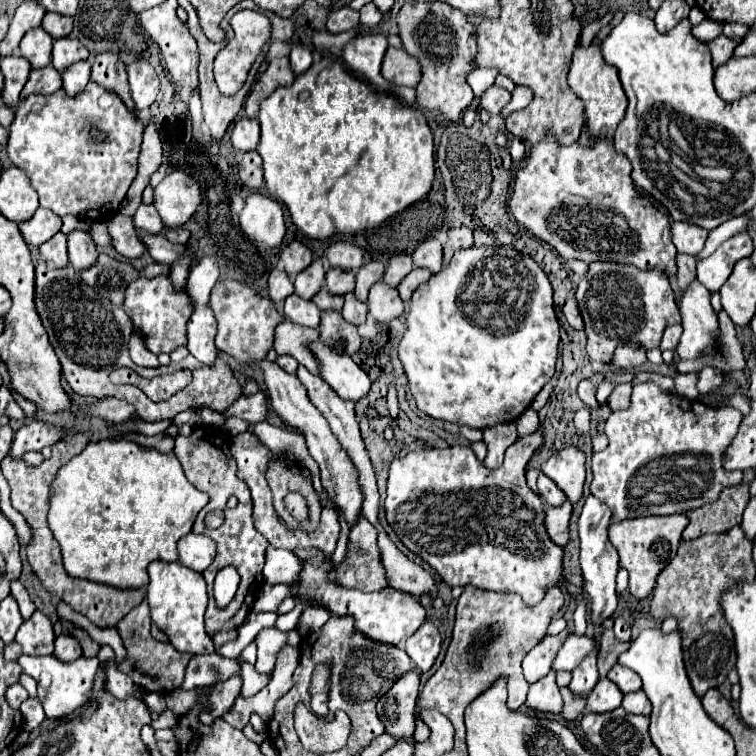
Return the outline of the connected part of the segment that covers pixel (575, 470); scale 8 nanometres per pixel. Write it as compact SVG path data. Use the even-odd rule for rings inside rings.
M568 446L558 454L550 456L548 462L542 464L542 472L558 484L558 488L568 496L572 504L578 502L582 496L582 486L586 476L584 462L586 462L584 452L580 452L574 446Z

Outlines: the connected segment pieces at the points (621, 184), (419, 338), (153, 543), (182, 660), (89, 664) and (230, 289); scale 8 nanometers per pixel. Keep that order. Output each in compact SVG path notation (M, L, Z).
M546 138L546 140L542 140L538 146L532 146L528 160L520 162L520 166L518 166L518 170L516 170L516 178L514 178L514 184L512 184L512 198L510 198L510 202L508 202L510 214L512 214L528 232L536 234L538 238L546 240L552 248L556 248L556 252L558 252L564 260L576 258L576 260L584 260L584 262L598 262L598 260L602 260L602 262L616 262L616 264L632 264L632 266L636 266L636 268L640 268L640 270L658 268L658 270L666 272L668 276L672 276L672 274L676 274L676 270L678 270L678 266L676 266L676 254L678 254L678 250L676 250L676 246L672 244L670 222L668 222L668 218L666 218L648 198L644 198L644 196L634 188L632 178L630 178L630 172L632 172L632 166L630 166L628 158L622 156L622 154L618 154L618 152L614 150L614 144L608 142L608 140L598 140L598 142L594 142L590 148L582 148L578 142L576 142L576 144L570 144L570 146L558 146L552 138Z
M510 246L458 250L444 270L418 286L410 302L406 326L408 330L400 340L398 356L418 408L432 418L478 430L514 422L552 378L556 368L560 324L552 306L552 286L544 270L530 256Z
M100 440L100 442L90 442L78 456L74 456L66 466L62 466L62 470L58 470L58 476L56 480L52 482L52 496L50 496L50 512L48 512L48 524L54 532L54 538L58 540L60 548L62 548L62 560L64 560L64 568L70 576L76 576L76 578L86 578L86 580L92 580L92 582L98 582L98 584L110 584L114 588L140 588L140 586L146 586L148 584L148 564L152 560L166 560L166 562L174 562L178 558L178 552L176 552L176 542L186 536L190 530L192 530L192 524L194 524L194 518L196 514L206 506L208 502L208 494L206 492L200 492L198 488L194 488L184 472L182 472L182 466L176 458L174 452L168 452L168 454L162 454L158 452L156 448L144 448L136 442L130 442L130 440Z
M146 600L140 606L136 606L124 620L120 620L116 624L116 628L118 628L118 632L120 632L120 636L126 644L126 650L128 650L128 658L120 666L120 670L128 672L128 664L132 664L136 670L140 670L142 674L148 674L152 680L168 676L170 678L170 682L168 682L170 688L178 688L182 684L184 670L186 670L186 664L192 658L192 654L178 652L170 642L160 642L160 640L154 640L150 636L150 610L146 606Z
M26 656L18 658L22 670L30 674L38 682L38 698L42 700L44 712L48 718L62 718L72 714L76 708L88 704L90 700L90 686L94 680L94 672L98 668L98 658L80 656L74 662L62 662L56 656Z
M222 280L212 290L210 306L218 320L218 334L216 334L218 350L232 354L240 362L258 362L260 358L266 356L266 352L274 344L272 340L274 328L278 326L278 322L282 322L282 316L276 312L274 304L268 298L258 296L246 284L234 280Z

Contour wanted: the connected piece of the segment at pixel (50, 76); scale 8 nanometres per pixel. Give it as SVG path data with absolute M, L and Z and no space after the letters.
M48 64L30 72L30 78L22 90L22 98L28 94L52 94L58 88L62 88L62 76Z

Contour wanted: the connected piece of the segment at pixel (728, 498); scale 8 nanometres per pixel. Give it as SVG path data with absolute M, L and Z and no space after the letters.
M738 484L730 490L722 490L714 506L702 506L702 510L692 510L688 514L690 524L684 530L684 540L688 542L710 532L718 534L730 530L732 526L738 526L742 518L742 506L746 506L748 496L748 484Z

